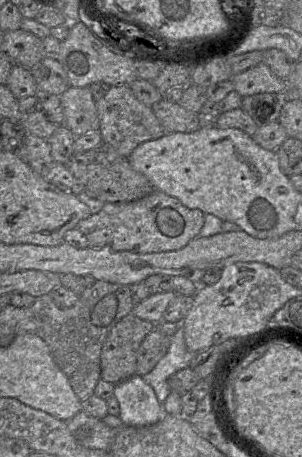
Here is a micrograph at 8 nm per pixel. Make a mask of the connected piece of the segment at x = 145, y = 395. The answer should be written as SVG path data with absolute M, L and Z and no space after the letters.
M134 375L114 386L114 397L120 406L124 426L141 427L157 423L164 415L153 388L142 376Z

